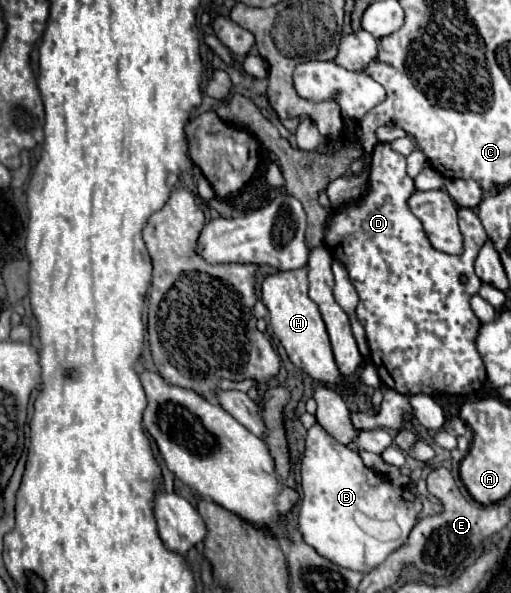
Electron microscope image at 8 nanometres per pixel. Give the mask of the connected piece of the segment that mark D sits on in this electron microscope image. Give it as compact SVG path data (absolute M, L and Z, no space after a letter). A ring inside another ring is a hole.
M379 142L371 156L371 170L365 194L335 210L325 224L325 248L339 260L359 294L357 318L365 328L371 360L379 370L379 378L385 386L399 394L461 394L471 396L483 388L485 366L475 348L475 338L481 328L481 320L469 306L469 298L479 292L481 280L473 270L475 256L487 240L487 232L481 226L477 214L469 208L459 208L459 228L465 236L465 254L447 256L435 250L419 222L409 210L407 200L417 192L413 178L405 172L405 156L395 152L389 142ZM459 276L467 276L467 282L459 282Z

